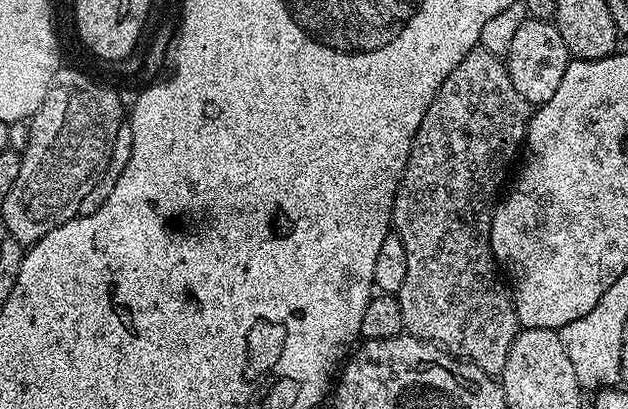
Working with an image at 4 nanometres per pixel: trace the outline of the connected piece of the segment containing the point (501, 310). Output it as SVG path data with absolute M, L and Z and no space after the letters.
M482 49L470 51L465 57L465 61L461 61L461 65L457 65L453 69L453 73L449 73L449 77L445 77L437 97L433 97L433 101L417 129L409 153L409 161L403 170L403 176L399 182L391 210L391 226L394 234L399 236L401 245L405 245L405 281L401 284L397 298L401 305L401 317L406 334L430 343L438 343L440 347L450 351L455 358L467 360L492 377L502 376L505 369L505 357L509 357L509 349L513 345L515 335L521 328L517 321L512 292L509 290L508 284L501 278L501 271L496 264L495 254L491 248L491 213L497 202L497 196L500 194L499 186L502 185L503 178L507 175L507 166L514 161L519 147L521 151L524 146L532 110L532 104L527 103L525 97L521 97L521 93L517 93L517 89L513 89L513 81L509 81L507 64L501 61L500 56Z

